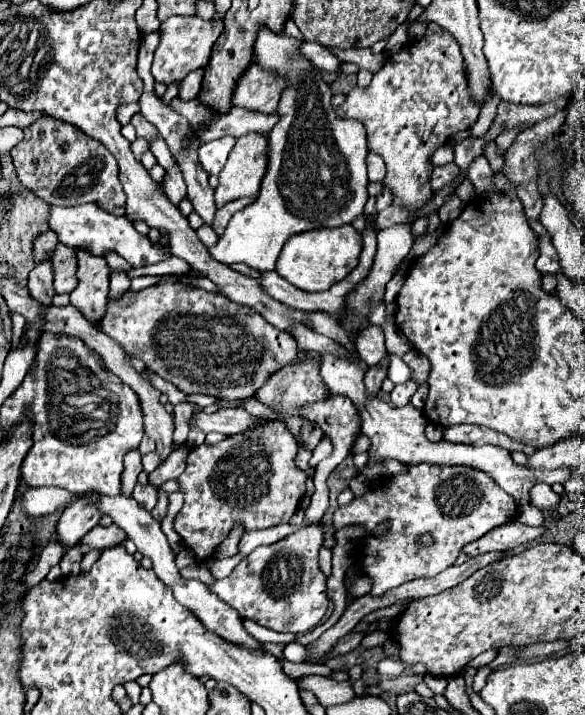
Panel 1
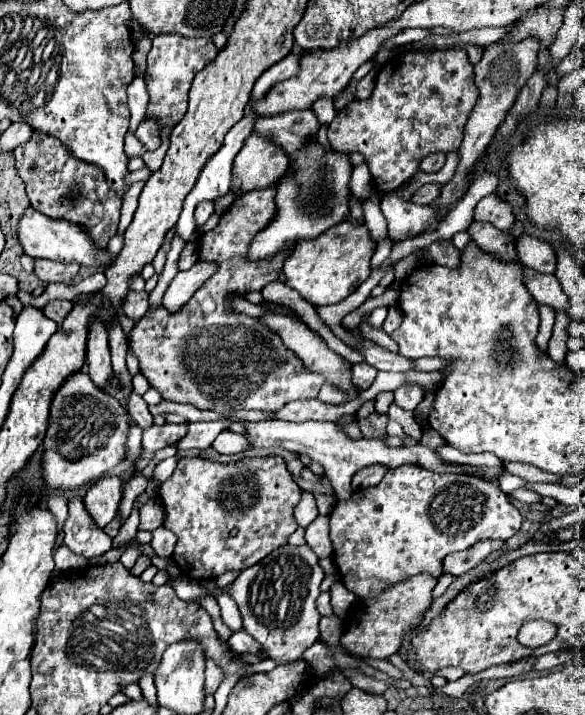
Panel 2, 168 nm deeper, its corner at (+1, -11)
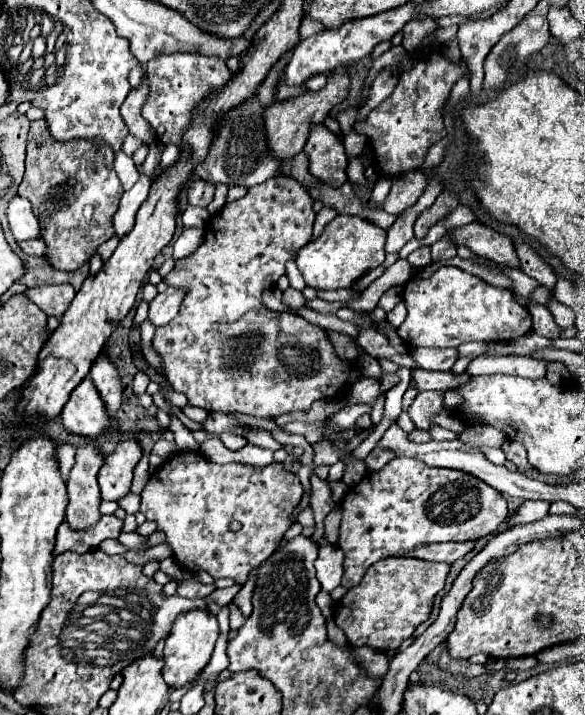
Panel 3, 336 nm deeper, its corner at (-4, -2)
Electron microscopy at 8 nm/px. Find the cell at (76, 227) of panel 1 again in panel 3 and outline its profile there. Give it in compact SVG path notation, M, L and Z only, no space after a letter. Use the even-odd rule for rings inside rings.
M15 196L7 208L7 218L11 232L17 242L25 242L31 238L41 238L39 222L31 210L31 202L21 196Z

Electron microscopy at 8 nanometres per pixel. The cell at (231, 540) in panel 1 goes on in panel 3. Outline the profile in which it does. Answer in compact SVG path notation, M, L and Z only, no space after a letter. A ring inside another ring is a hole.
M234 603L228 604L229 608L229 624L231 630L239 630L246 621L239 608Z

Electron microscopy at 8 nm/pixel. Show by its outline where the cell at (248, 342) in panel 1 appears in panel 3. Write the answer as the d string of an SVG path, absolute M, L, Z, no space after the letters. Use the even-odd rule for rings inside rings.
M275 176L275 178L269 178L267 182L263 184L257 184L253 186L247 196L235 200L235 202L229 202L225 204L225 208L211 216L211 220L207 222L207 232L205 232L205 240L203 240L203 246L199 246L199 250L195 254L191 254L191 258L183 258L176 261L173 270L165 277L165 282L168 286L182 285L185 290L185 300L181 304L181 310L177 314L177 322L169 322L167 326L159 326L155 330L155 336L153 336L153 350L159 354L161 358L161 368L167 376L167 380L171 382L173 390L177 392L183 392L187 394L189 398L189 404L191 406L199 406L199 408L207 408L209 412L243 412L243 414L251 414L251 416L261 416L261 418L275 418L275 416L281 416L285 412L293 412L293 410L307 410L315 400L321 400L321 398L337 398L341 394L341 370L343 370L343 376L345 376L345 386L353 384L357 378L361 378L361 372L351 366L345 366L341 364L341 360L337 358L331 342L325 338L323 330L311 322L307 322L305 318L301 318L299 314L289 314L289 312L275 312L275 310L269 310L263 302L261 302L261 292L263 290L273 287L279 280L279 276L285 274L285 264L311 240L313 236L313 222L315 222L315 212L313 212L313 198L307 194L305 186L301 186L297 180L293 178L287 178L287 176Z

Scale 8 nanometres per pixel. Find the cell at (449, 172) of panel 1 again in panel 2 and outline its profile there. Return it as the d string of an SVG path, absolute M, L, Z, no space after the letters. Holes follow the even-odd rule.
M430 183L430 185L422 185L414 195L412 195L412 203L416 205L430 205L436 197L438 197L440 185L438 183Z

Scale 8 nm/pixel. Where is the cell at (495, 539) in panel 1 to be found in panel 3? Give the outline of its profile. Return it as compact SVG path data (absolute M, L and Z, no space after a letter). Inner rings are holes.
M445 542L445 544L419 546L413 552L409 552L407 556L421 558L421 560L453 564L455 560L461 560L465 554L469 554L473 548L475 548L475 542Z

